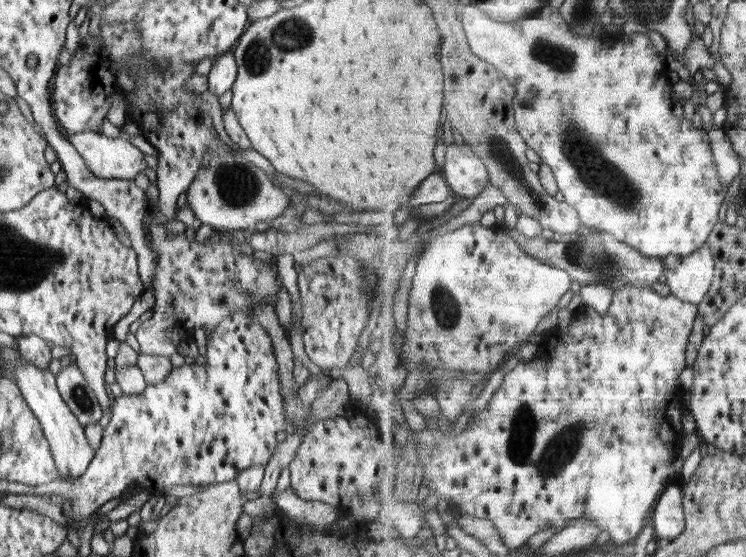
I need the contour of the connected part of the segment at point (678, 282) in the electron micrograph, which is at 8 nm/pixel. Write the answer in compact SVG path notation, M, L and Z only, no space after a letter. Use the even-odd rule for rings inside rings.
M708 242L698 252L683 257L680 265L667 273L665 281L674 294L699 305L711 292L716 277L717 260Z

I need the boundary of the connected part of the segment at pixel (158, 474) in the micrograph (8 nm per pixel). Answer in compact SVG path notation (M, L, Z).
M233 312L231 316L226 316L217 326L215 330L206 332L209 339L209 359L196 362L195 365L184 364L180 367L172 368L170 375L159 384L148 385L147 388L138 395L122 395L116 397L111 408L112 417L106 429L103 430L102 444L98 451L95 452L93 460L86 468L84 474L80 478L72 481L64 481L58 478L43 485L39 488L39 492L43 494L52 494L61 496L71 501L72 505L72 520L76 524L80 524L84 518L89 518L94 514L104 503L122 496L124 489L128 486L139 488L155 484L158 481L165 481L168 484L181 484L184 486L205 486L206 484L221 483L236 478L236 475L242 470L246 470L251 466L266 465L270 458L275 454L278 446L276 434L280 430L287 429L286 413L284 412L284 400L281 395L281 384L278 375L278 363L276 363L273 344L268 332L249 314L242 312Z

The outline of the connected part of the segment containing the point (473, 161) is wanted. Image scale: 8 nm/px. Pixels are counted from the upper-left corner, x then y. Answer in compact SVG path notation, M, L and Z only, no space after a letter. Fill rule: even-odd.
M468 142L461 146L453 143L448 147L446 154L444 175L456 192L473 198L484 193L492 182L492 173L488 163L476 153L474 147Z

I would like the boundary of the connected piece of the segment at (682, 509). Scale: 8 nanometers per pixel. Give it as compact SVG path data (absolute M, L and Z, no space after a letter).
M682 484L669 485L658 506L655 506L654 520L657 538L673 540L687 532L687 508L685 489Z

